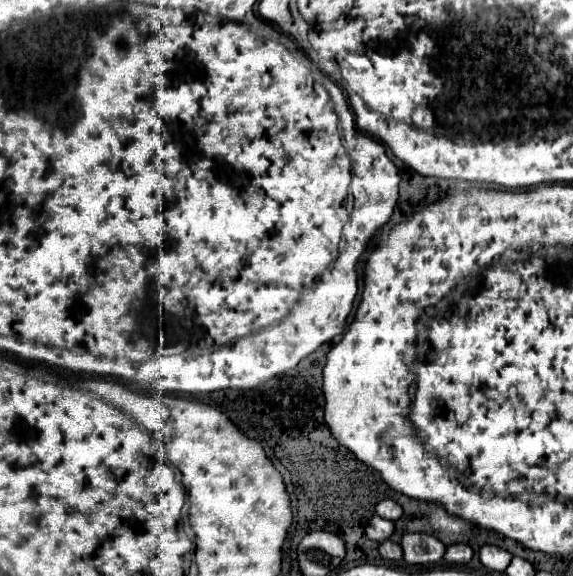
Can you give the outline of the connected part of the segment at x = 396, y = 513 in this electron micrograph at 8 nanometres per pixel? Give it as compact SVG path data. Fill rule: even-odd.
M384 499L384 501L380 501L378 505L376 505L376 513L380 515L380 517L384 517L384 519L390 519L390 521L398 521L400 517L402 517L402 507L396 501L392 501L392 499Z

